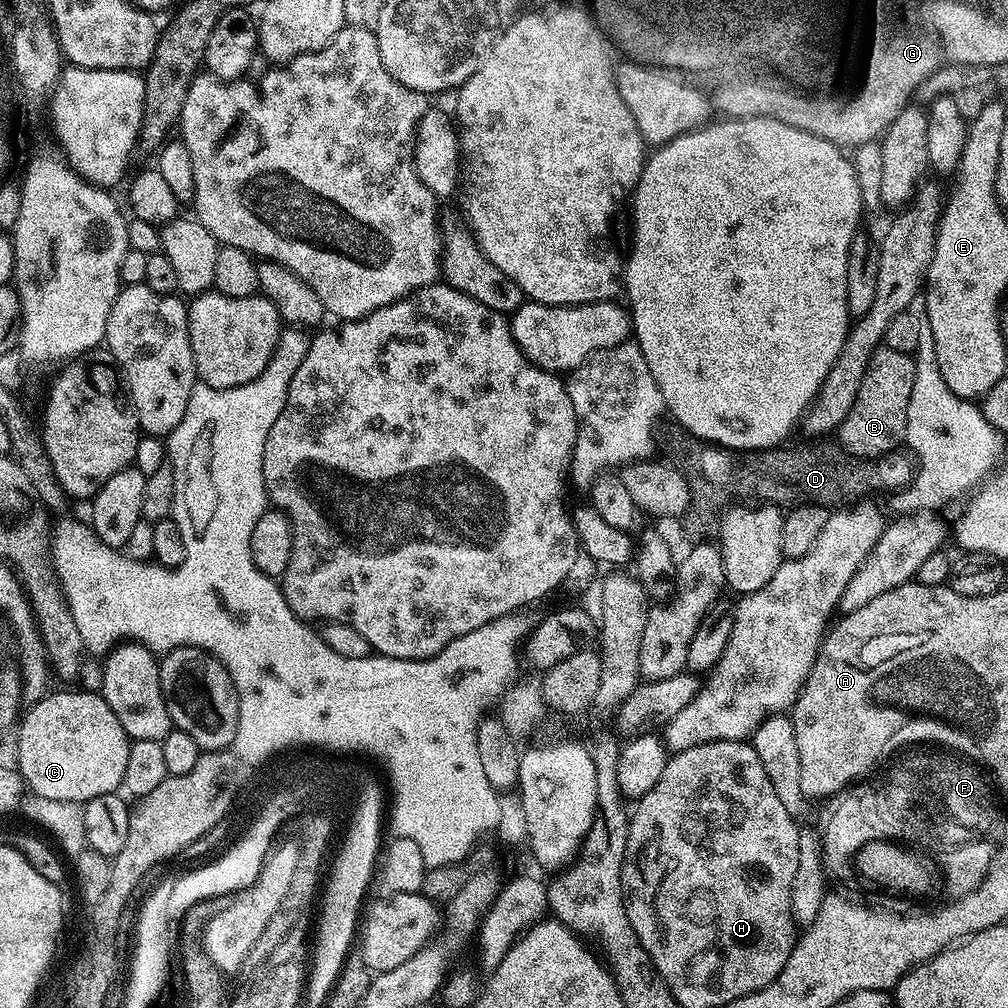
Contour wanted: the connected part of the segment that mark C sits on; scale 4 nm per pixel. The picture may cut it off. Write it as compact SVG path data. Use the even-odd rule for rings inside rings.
M49 691L29 707L32 709L28 713L25 711L19 717L18 731L15 733L17 736L14 764L23 776L31 795L85 805L90 798L98 798L98 794L116 792L121 787L122 774L126 774L126 754L130 754L130 741L126 730L122 730L122 722L118 722L114 710L110 710L99 691L64 691L68 692Z

